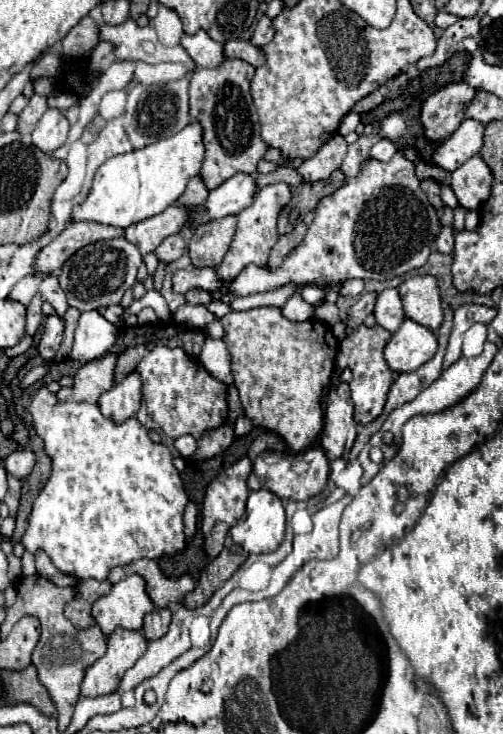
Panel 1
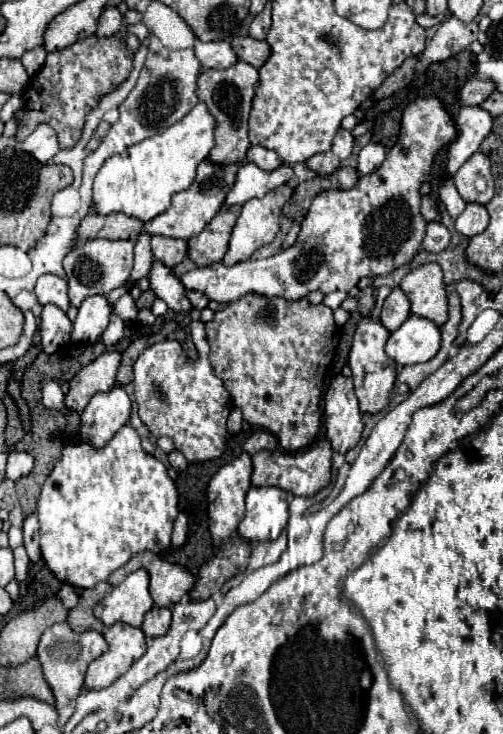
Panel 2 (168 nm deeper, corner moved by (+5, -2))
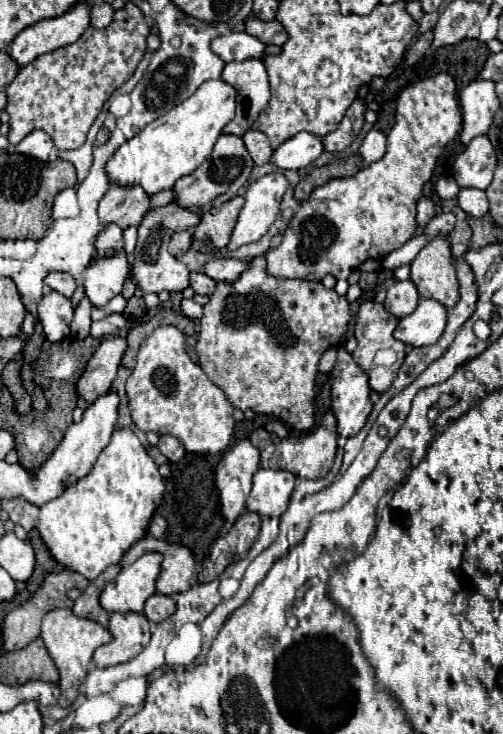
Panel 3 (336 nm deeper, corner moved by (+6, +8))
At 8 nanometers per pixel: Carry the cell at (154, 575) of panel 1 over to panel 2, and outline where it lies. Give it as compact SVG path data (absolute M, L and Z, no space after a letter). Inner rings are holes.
M144 552L142 568L150 572L150 594L156 606L174 606L180 598L192 590L194 576L176 564L158 558L154 552Z

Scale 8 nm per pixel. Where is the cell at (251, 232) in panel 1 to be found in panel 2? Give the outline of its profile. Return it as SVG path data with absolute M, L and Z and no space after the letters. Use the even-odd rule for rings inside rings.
M278 186L276 190L270 190L266 196L262 198L254 198L254 200L248 200L244 206L242 206L242 212L238 216L238 222L232 230L232 238L230 238L230 246L228 246L228 252L224 256L224 264L226 266L234 266L236 262L242 262L242 260L248 260L260 246L266 246L274 240L274 236L278 234L280 230L280 210L282 210L282 204L292 196L292 188L290 186Z

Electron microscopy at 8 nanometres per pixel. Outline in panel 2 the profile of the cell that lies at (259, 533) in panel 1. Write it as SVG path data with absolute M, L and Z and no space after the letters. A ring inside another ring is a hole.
M252 486L246 496L246 516L238 532L248 542L276 540L288 522L286 492L274 486Z

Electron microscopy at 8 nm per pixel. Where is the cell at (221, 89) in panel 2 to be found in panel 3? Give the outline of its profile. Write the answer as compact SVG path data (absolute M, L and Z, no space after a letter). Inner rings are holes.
M247 58L243 62L227 62L221 74L221 80L231 84L237 92L237 112L233 122L229 122L221 132L243 136L251 128L251 118L257 118L259 112L269 102L269 80L261 58Z

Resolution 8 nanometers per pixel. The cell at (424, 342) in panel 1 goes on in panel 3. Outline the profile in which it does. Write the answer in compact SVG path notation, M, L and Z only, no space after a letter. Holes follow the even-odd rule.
M421 300L413 314L399 320L393 336L395 340L413 348L431 346L441 338L445 322L447 310L437 300Z

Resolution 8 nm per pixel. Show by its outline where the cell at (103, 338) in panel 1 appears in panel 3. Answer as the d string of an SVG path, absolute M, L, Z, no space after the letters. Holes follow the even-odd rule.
M125 252L117 258L103 258L85 270L85 296L95 308L103 308L113 296L123 288L123 282L129 274L129 264Z

